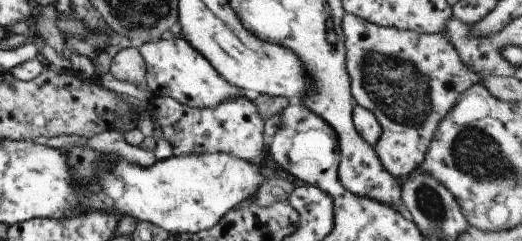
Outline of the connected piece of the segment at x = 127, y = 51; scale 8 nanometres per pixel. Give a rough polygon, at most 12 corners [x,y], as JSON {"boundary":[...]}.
{"boundary":[[137,48],[112,57],[114,79],[145,85],[145,63]]}

